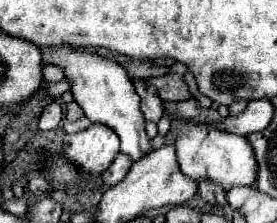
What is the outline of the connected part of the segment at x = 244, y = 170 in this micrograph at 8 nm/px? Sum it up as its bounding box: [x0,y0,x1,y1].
[172,116,258,192]

